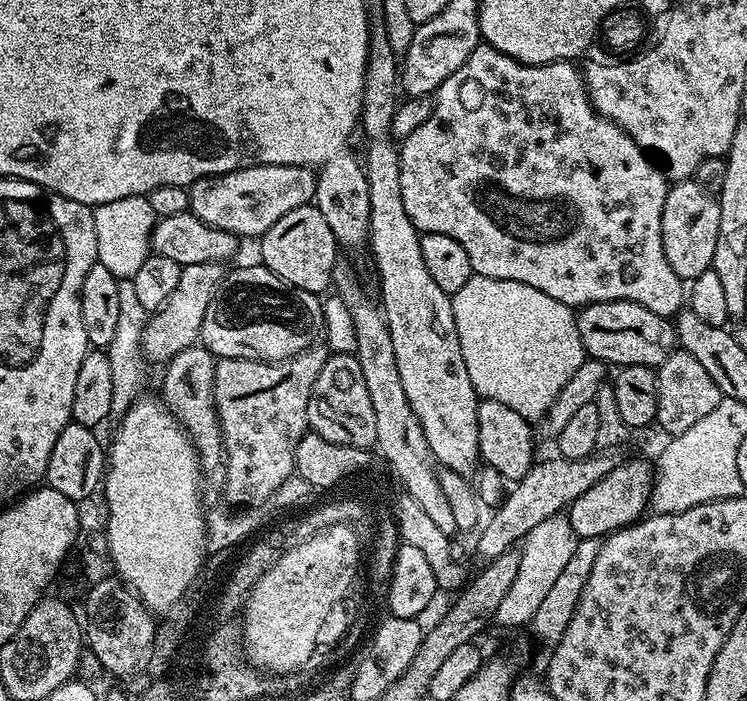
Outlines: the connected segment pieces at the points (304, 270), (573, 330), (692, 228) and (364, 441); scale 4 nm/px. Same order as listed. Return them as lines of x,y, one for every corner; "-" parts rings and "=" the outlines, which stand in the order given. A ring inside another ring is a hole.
315,203
303,204
298,206
298,210
290,210
290,214
282,214
282,218
278,218
278,222
274,222
274,226
270,226
270,230
266,230
263,236
259,237
258,244
260,244
261,256
259,259
264,267
278,274
278,278
285,280
290,287
317,294
329,291
327,288
333,283
334,273
338,268
336,265
338,245
334,238
334,230
330,230
330,222
322,218
322,210
318,210
=
475,274
468,279
466,286
462,286
462,290
452,296
452,309
462,358
466,362
466,370
470,370
470,382
477,397
503,402
530,422
543,421
562,386
574,378
578,366
582,366
586,358
582,338
578,338
576,312
558,302
558,298
550,298
550,294
534,290
534,286
=
695,179
673,183
662,206
662,246
666,250
666,262
681,280
691,282
698,274
709,271
714,258
714,246
718,246
719,199
=
352,352
329,355
328,361
322,366
310,390
308,427
331,444
365,450
375,445
374,406
370,406
370,390
366,390
366,378
362,378
362,366

